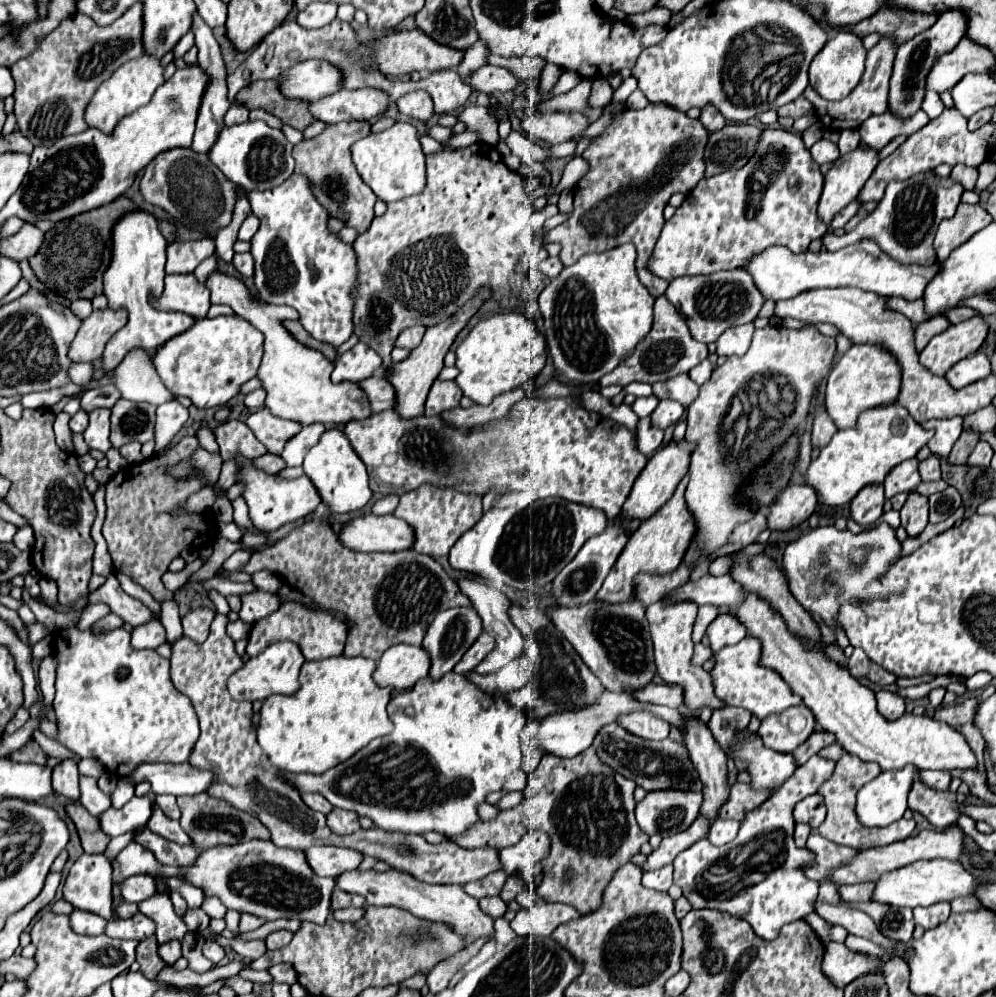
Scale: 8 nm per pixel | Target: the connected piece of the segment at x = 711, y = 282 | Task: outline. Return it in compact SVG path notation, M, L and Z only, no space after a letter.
M722 270L708 276L680 276L674 278L664 296L674 304L678 314L688 322L688 328L692 330L692 336L700 342L716 342L718 336L738 324L752 322L758 316L758 310L762 308L764 296L760 290L752 286L752 278L744 274L744 270Z

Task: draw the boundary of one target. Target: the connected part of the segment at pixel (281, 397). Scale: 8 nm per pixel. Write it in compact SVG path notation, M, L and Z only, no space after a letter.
M214 270L208 276L206 286L212 292L212 304L232 306L238 316L252 322L252 326L256 326L264 334L264 356L258 370L258 380L266 390L266 406L274 416L298 420L302 424L322 422L334 426L342 426L352 418L368 418L370 406L364 390L360 390L360 386L354 382L334 384L330 380L332 362L326 360L318 350L300 344L284 328L284 320L290 320L290 316L298 316L296 310L292 310L290 306L266 306L256 294L246 288L240 278L222 274L220 270Z

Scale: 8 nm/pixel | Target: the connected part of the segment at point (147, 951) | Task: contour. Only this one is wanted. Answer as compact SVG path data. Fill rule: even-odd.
M156 936L152 938L146 938L138 944L138 950L136 950L136 962L140 964L140 972L150 978L150 980L156 980L156 976L160 974L160 970L164 970L168 964L160 958L158 954L158 942L156 942Z

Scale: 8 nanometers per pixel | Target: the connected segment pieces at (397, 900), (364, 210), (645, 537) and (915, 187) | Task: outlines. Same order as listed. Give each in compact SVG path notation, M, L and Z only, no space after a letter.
M374 868L370 870L348 870L342 872L338 878L338 888L350 894L362 894L368 902L366 904L378 904L378 906L398 906L408 912L412 912L418 918L432 920L432 922L444 922L452 930L456 930L466 946L476 942L478 938L492 940L494 938L494 918L484 914L478 906L478 900L470 894L464 892L462 886L452 886L452 884L428 884L418 878L414 878L408 872L402 870L386 870L386 872L376 872Z
M338 122L334 126L328 126L320 136L300 142L300 146L294 146L292 152L296 160L294 172L308 174L308 178L312 178L312 184L316 186L316 198L320 198L320 202L324 202L324 206L332 210L334 218L344 218L346 224L358 228L360 234L370 226L374 218L374 204L378 198L356 172L350 148L354 142L366 138L368 134L370 122Z
M688 476L682 478L682 482L678 484L674 496L646 522L642 522L642 526L630 534L624 550L620 552L618 560L614 562L610 574L606 576L602 588L596 594L596 600L606 602L606 604L624 604L624 602L632 602L634 600L634 592L636 592L636 576L638 574L656 574L656 576L664 576L664 574L672 574L684 556L684 550L688 548L688 542L692 540L694 534L694 518L686 508L684 502L684 490L688 484Z
M934 172L916 174L902 182L890 182L884 198L878 202L878 208L872 214L868 214L852 232L842 236L828 232L824 236L824 246L826 250L834 252L862 240L872 240L898 262L932 266L936 262L936 252L932 248L936 226L940 220L950 218L956 212L962 192L964 188L958 182L952 182L950 178L938 178Z

